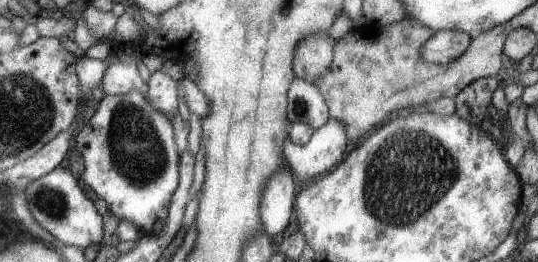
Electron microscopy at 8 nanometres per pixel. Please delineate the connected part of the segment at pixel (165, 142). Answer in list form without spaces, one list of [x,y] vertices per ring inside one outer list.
[[[134,90],[119,96],[105,95],[94,116],[76,136],[73,150],[80,152],[84,161],[82,181],[92,194],[101,197],[110,206],[119,222],[130,220],[139,226],[143,240],[165,230],[169,208],[180,183],[181,152],[177,148],[176,130],[172,121],[149,104],[141,92]]]

